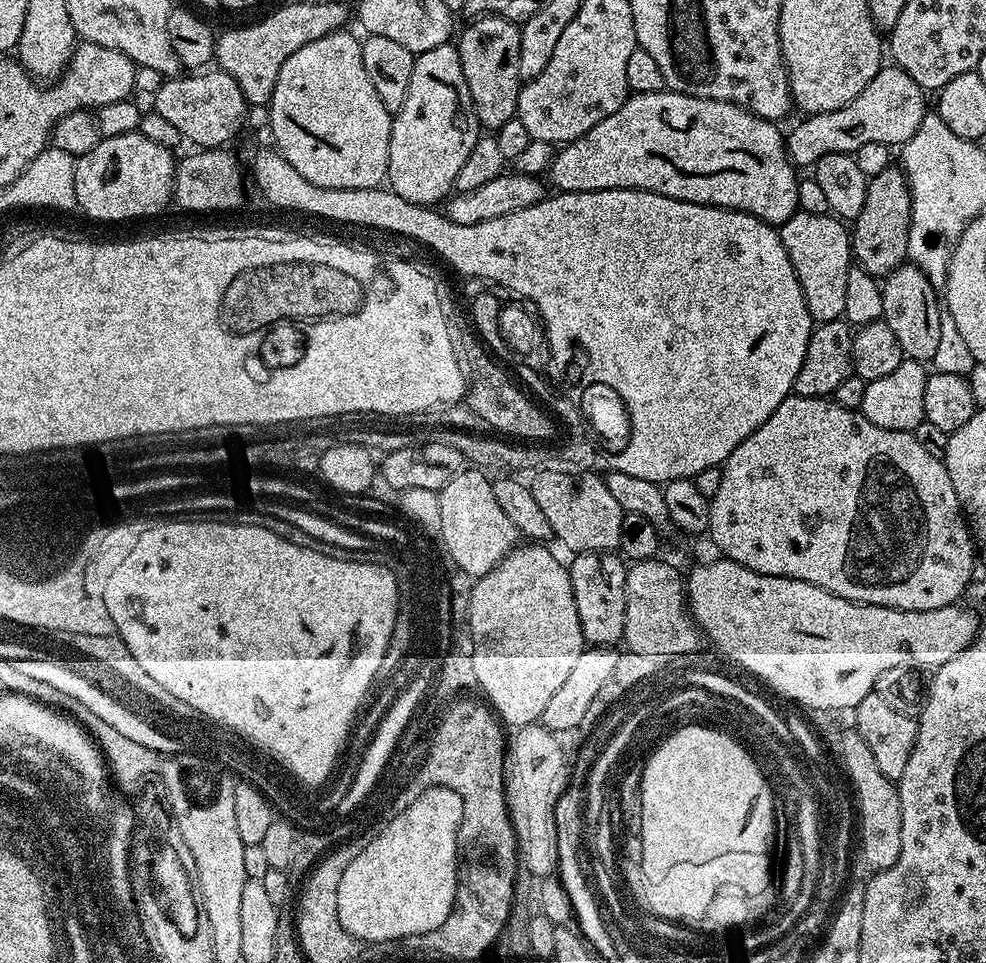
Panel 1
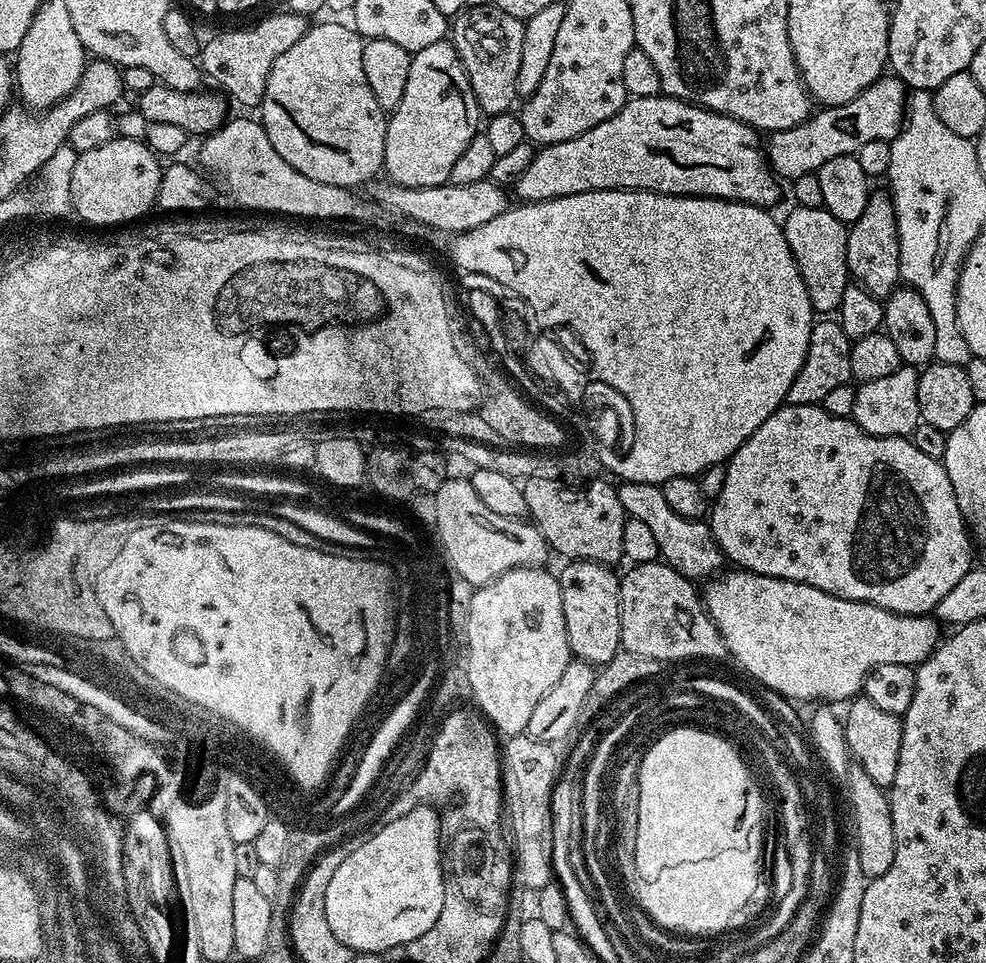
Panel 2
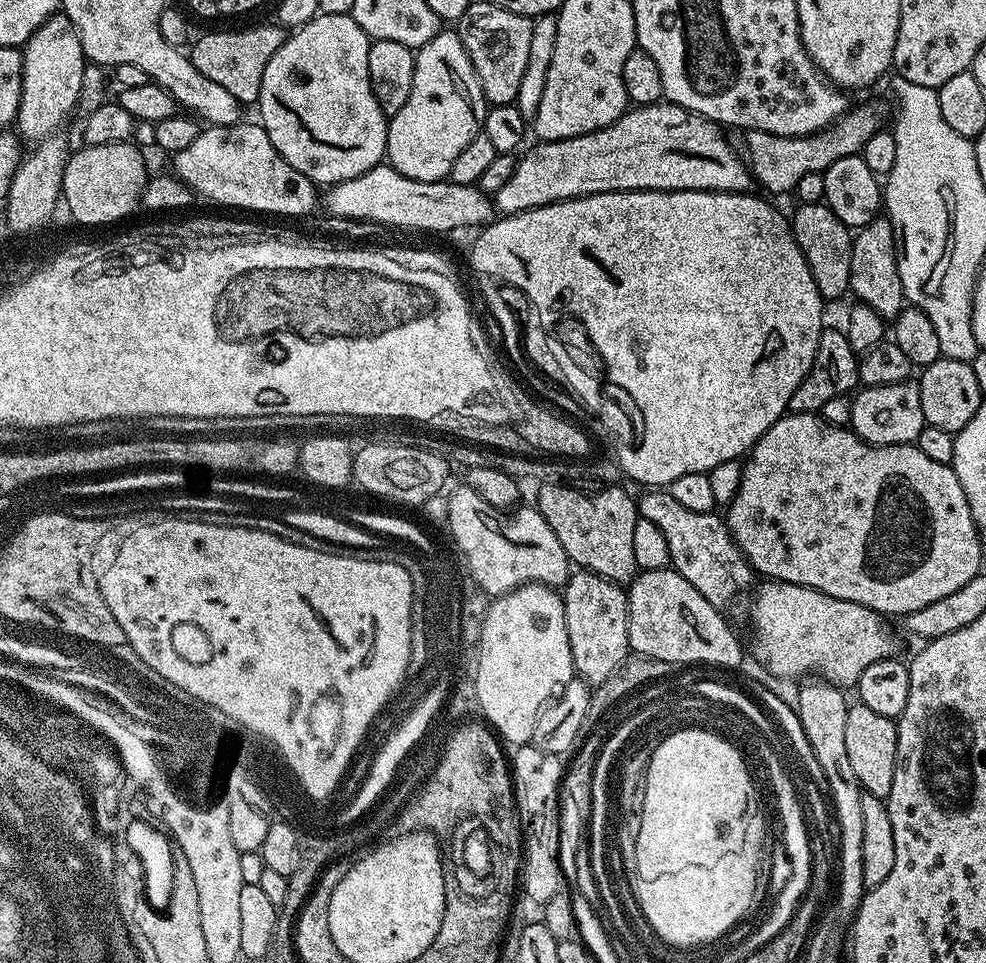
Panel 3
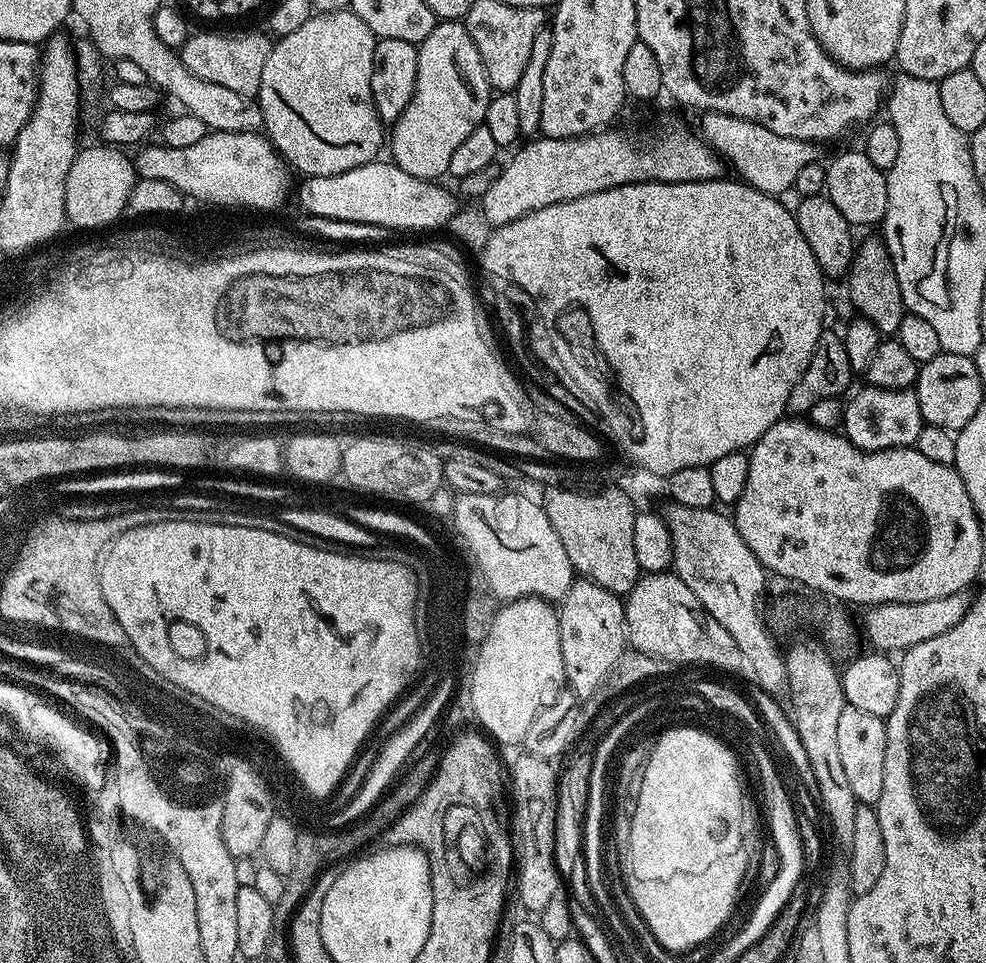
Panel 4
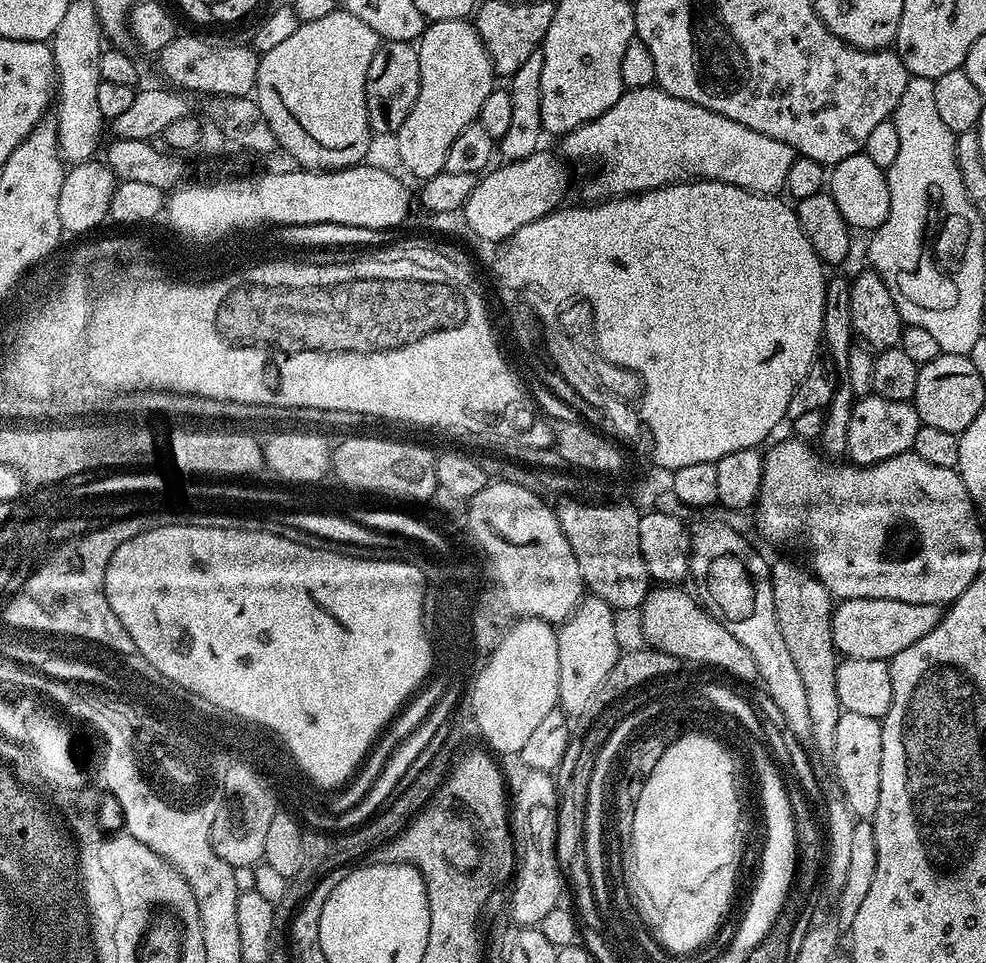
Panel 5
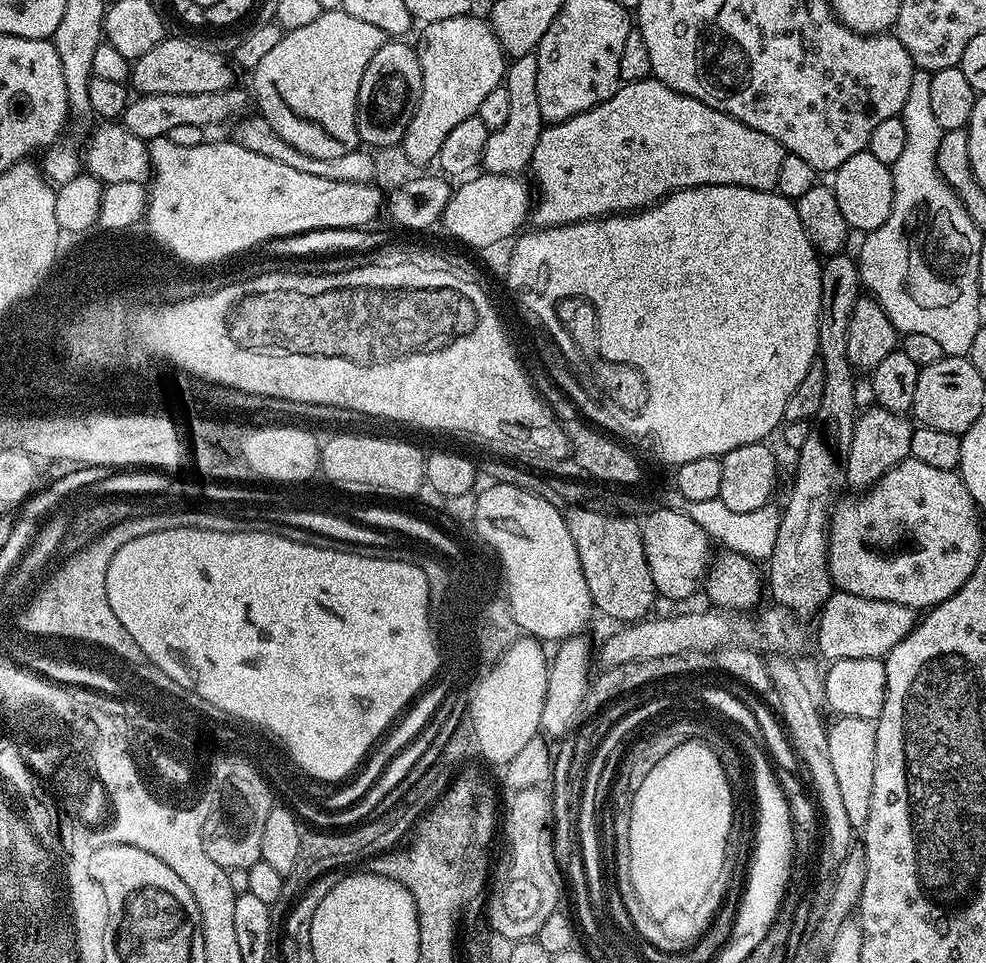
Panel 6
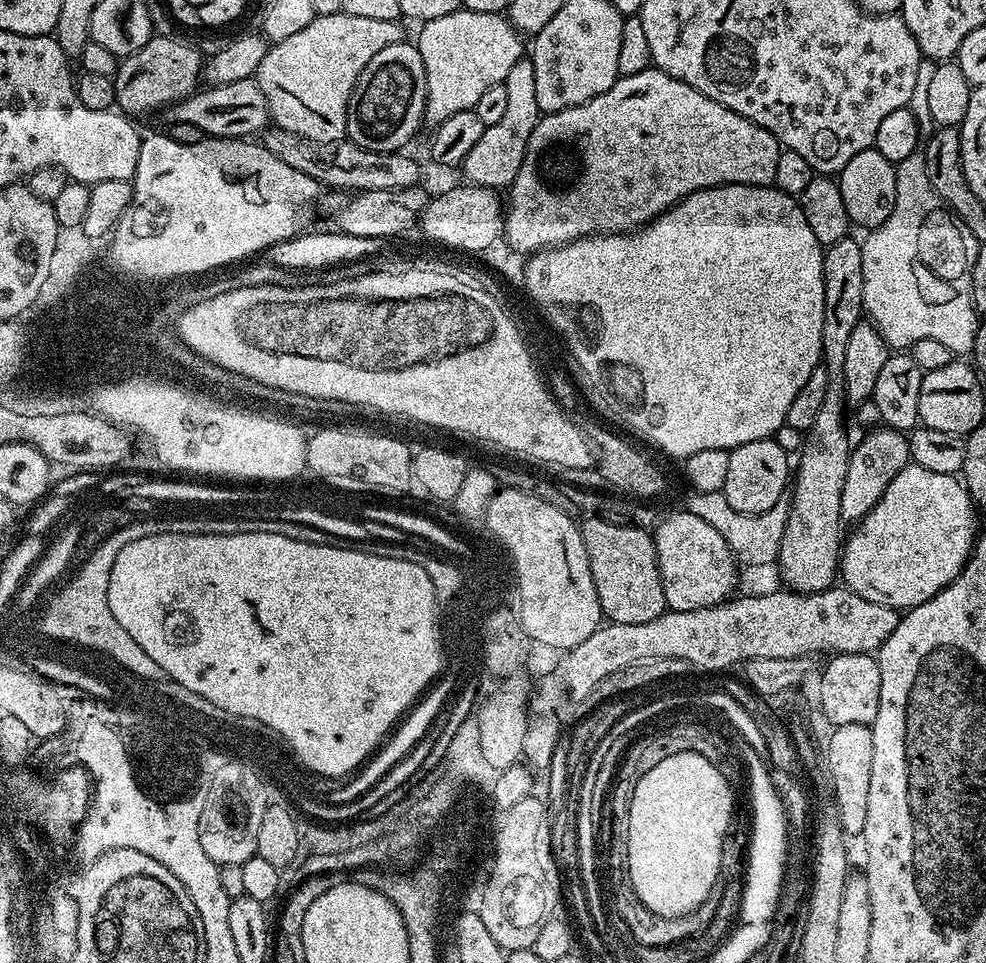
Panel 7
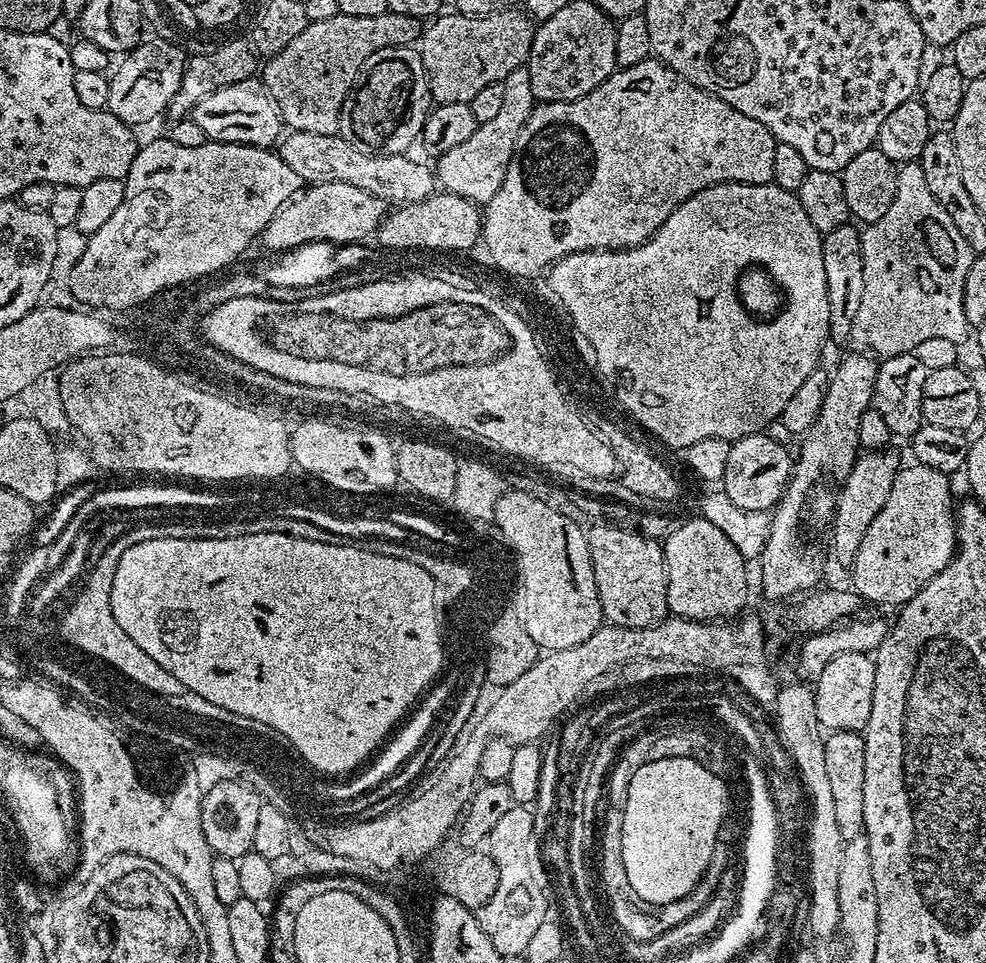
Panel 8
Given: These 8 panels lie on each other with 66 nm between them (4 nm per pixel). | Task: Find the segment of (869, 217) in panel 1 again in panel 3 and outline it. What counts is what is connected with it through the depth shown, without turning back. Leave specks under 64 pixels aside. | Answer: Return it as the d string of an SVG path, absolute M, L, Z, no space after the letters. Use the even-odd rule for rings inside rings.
M875 218L853 235L848 287L859 303L873 308L885 321L895 320L897 314L906 307L902 278L898 278L896 239L892 223L887 218Z

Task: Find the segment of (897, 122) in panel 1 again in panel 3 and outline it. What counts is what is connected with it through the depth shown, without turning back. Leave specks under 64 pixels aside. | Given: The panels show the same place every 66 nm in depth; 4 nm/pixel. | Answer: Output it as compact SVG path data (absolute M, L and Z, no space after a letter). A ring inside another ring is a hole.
M860 104L857 108L849 107L844 115L837 116L827 128L822 128L810 136L779 136L769 132L748 132L748 152L746 160L750 171L768 192L791 193L798 186L798 178L815 172L824 173L827 168L840 158L863 153L866 142L881 131L884 112L876 104Z

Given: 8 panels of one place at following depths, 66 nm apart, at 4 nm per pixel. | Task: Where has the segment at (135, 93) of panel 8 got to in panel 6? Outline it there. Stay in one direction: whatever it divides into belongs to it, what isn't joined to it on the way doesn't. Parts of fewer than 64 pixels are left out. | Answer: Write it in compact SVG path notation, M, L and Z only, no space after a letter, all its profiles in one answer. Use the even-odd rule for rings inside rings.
M166 36L131 67L130 84L135 93L202 94L216 93L235 85L233 65L214 51L184 38Z

